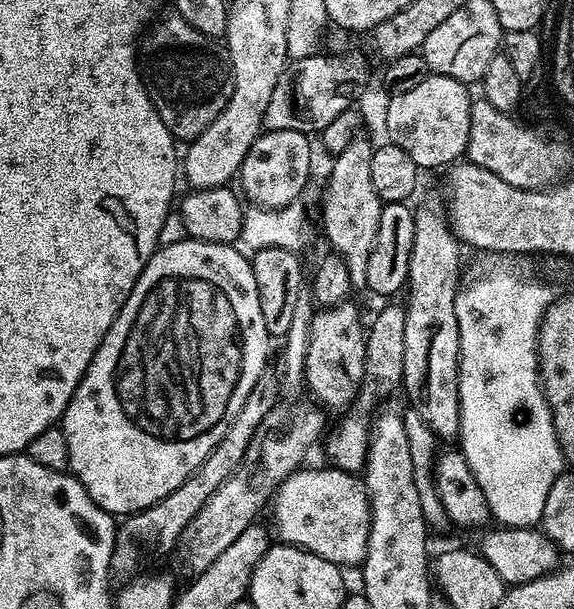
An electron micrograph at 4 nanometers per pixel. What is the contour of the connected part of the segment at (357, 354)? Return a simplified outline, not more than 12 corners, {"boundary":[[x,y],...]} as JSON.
{"boundary":[[354,301],[315,310],[304,383],[349,411],[366,377]]}

